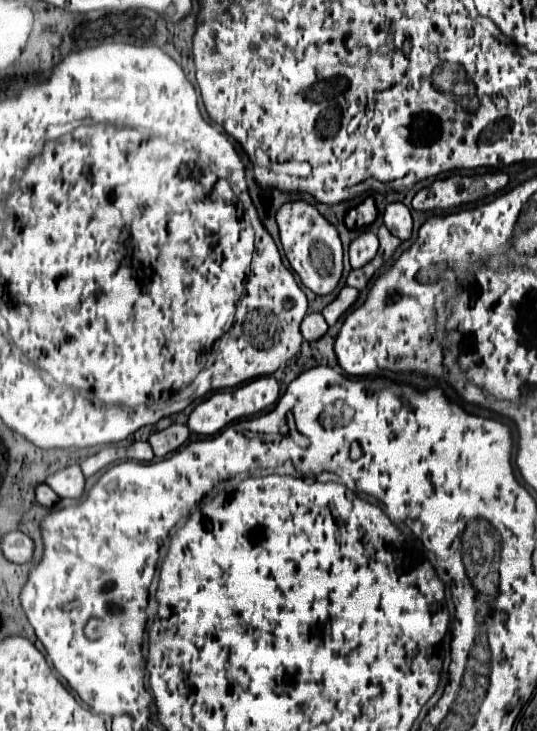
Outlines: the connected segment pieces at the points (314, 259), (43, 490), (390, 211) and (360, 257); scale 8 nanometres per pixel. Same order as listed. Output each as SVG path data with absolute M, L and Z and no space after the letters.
M305 201L283 205L277 211L277 225L281 231L283 251L289 259L289 265L299 275L301 283L315 295L333 293L343 275L343 247L337 229L325 217L321 217L321 213L313 205Z
M39 485L37 487L37 501L45 507L53 507L55 503L59 503L59 495L49 487L49 485Z
M391 203L391 205L387 205L383 219L385 219L385 227L395 237L399 237L401 241L411 239L413 219L411 219L411 211L403 203Z
M365 231L363 235L359 235L349 247L351 267L361 269L363 265L367 265L377 255L377 249L379 249L379 239L373 231Z

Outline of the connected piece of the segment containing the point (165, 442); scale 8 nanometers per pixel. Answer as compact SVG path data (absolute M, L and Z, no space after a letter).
M173 423L171 427L153 433L149 437L149 443L155 449L157 457L167 457L169 453L177 451L187 439L189 439L189 427L181 423Z

